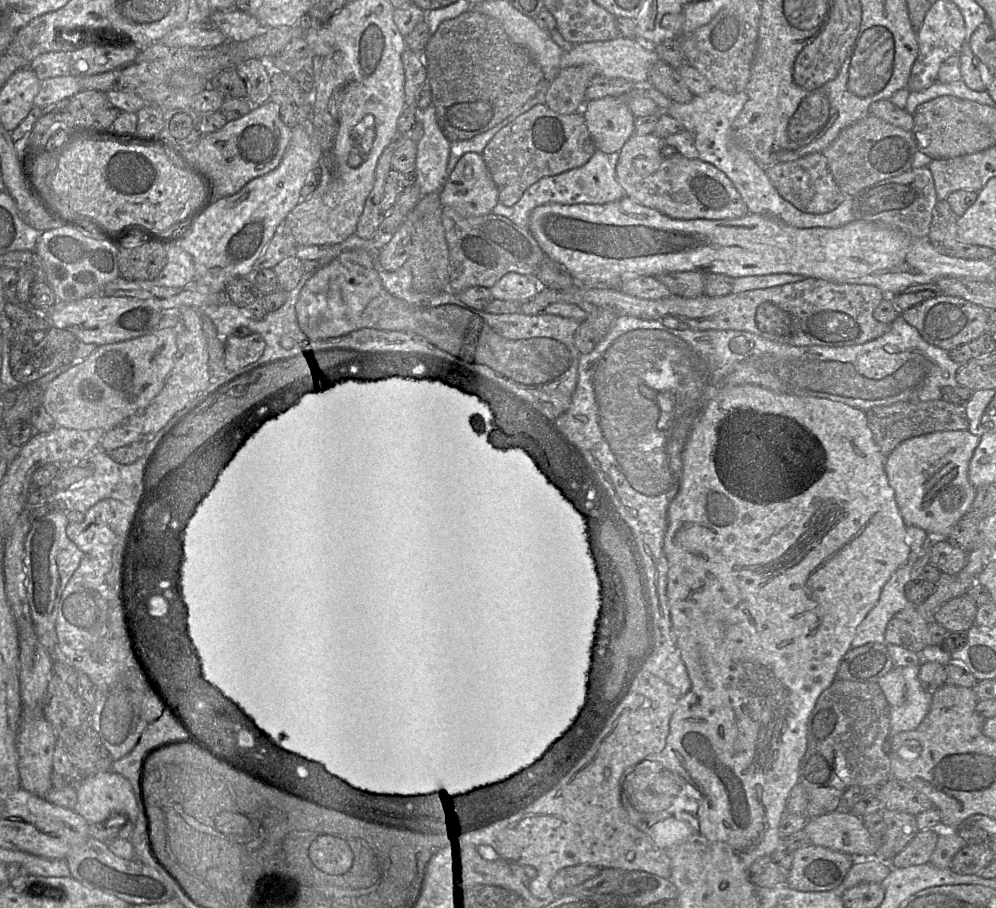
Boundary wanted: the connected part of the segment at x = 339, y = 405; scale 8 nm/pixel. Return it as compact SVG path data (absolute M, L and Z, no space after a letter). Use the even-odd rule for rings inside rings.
M399 377L379 382L347 381L323 392L305 394L295 406L264 423L246 442L220 474L214 488L198 506L186 528L182 590L188 608L189 633L200 656L204 677L241 705L256 724L282 747L322 764L331 774L369 792L399 795L466 792L504 779L533 763L569 727L584 702L589 650L600 606L599 583L589 552L584 521L560 492L548 483L522 449L495 449L488 442L487 433L474 432L469 423L473 414L481 415L485 425L490 420L488 405L475 396L438 381L405 380Z

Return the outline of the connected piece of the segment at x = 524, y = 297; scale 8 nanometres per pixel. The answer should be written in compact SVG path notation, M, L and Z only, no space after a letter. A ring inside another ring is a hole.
M508 273L490 288L493 299L525 303L534 298L541 290L533 275Z

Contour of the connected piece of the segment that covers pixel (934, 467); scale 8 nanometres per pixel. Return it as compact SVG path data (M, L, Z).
M968 430L937 431L906 439L902 441L892 452L890 452L885 460L885 472L889 485L895 492L895 500L906 526L917 526L926 531L928 535L947 539L947 536L954 524L957 523L966 513L968 513L975 497L976 489L970 482L968 476L968 466L979 442L980 437L970 433Z

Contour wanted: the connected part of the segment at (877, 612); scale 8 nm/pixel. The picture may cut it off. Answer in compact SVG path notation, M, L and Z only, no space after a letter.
M910 553L907 562L898 568L883 586L877 604L857 627L851 648L867 643L886 643L884 634L887 623L896 613L910 605L904 589L911 580L911 568L916 560L917 555Z

